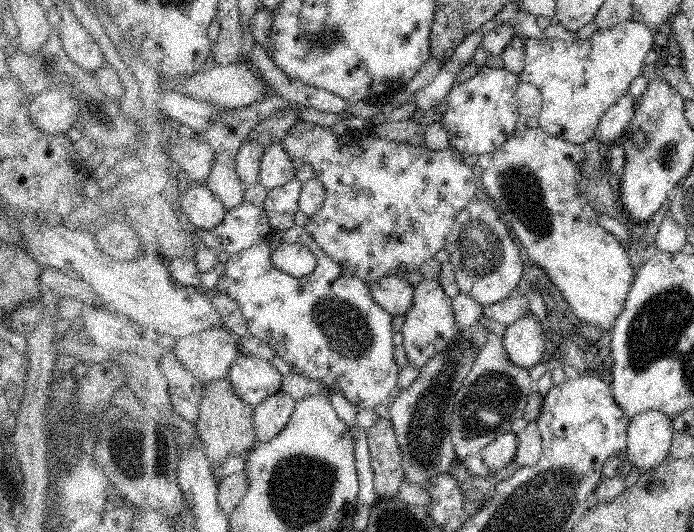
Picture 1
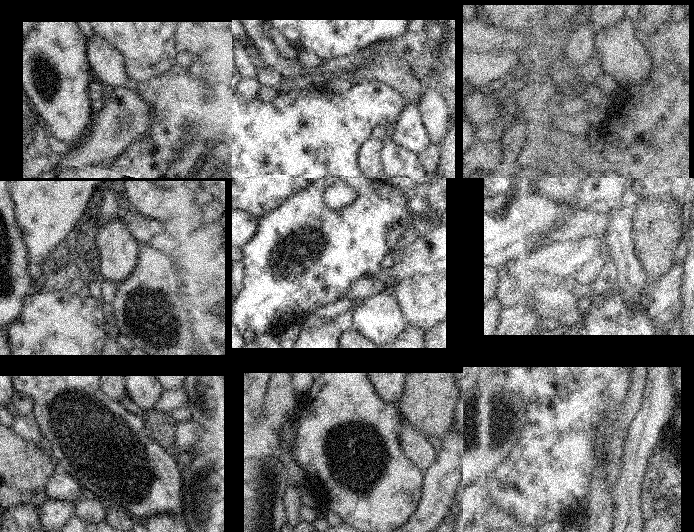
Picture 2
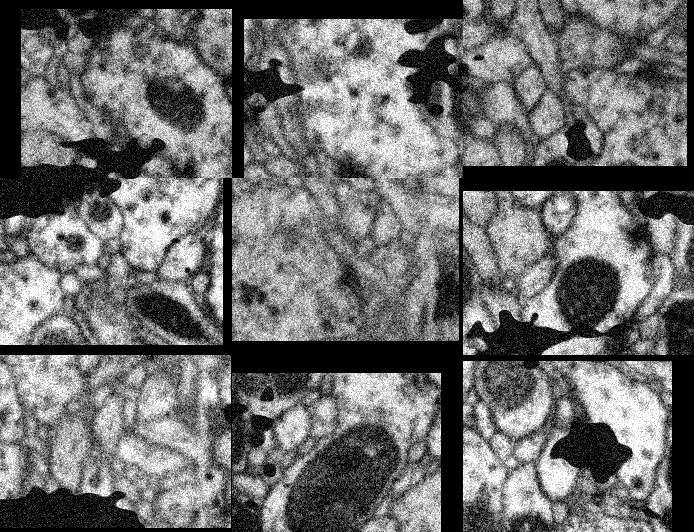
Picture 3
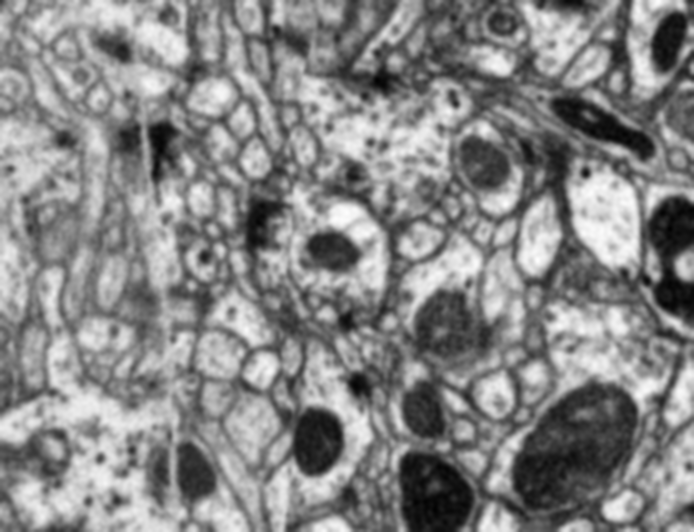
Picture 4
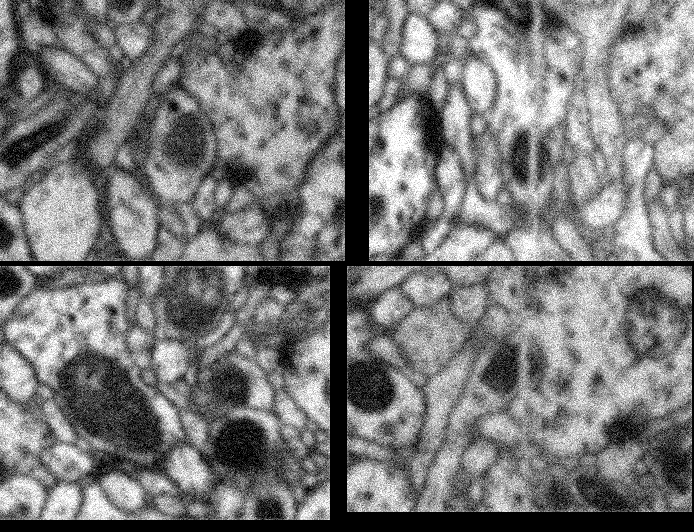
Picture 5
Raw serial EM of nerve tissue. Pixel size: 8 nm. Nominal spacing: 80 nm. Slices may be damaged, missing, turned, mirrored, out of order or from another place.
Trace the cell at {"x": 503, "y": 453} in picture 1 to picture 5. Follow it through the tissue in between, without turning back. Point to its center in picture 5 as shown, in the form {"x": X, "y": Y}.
{"x": 168, "y": 359}

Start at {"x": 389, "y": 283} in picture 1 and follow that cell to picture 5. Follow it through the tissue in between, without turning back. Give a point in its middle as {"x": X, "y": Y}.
{"x": 249, "y": 225}

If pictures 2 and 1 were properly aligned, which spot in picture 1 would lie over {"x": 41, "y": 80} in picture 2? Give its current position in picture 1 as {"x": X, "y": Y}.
{"x": 674, "y": 148}

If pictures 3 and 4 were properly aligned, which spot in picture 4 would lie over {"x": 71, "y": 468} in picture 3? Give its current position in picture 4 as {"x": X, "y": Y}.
{"x": 38, "y": 362}

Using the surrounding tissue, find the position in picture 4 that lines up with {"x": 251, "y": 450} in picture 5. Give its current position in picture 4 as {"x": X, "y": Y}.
{"x": 430, "y": 491}

